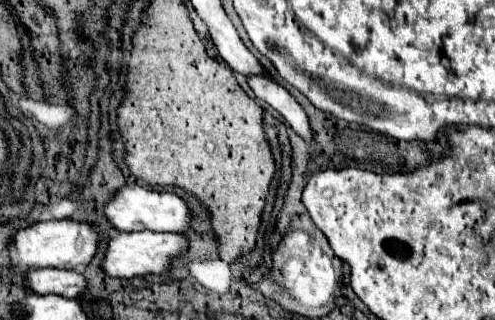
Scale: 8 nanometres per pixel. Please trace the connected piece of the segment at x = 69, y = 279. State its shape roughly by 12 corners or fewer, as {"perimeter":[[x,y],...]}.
{"perimeter":[[31,269],[23,285],[67,299],[85,291],[81,271]]}

